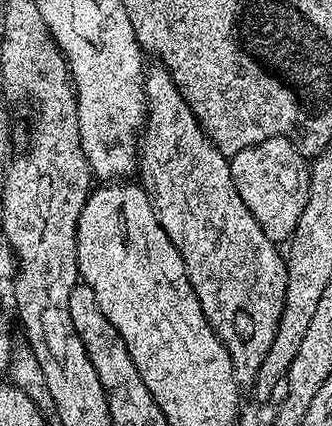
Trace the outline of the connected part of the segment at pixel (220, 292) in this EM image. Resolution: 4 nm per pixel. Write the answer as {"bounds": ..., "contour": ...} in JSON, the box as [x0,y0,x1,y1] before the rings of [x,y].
{"bounds":[137,63,287,387],"contour":[[[158,63],[152,66],[143,79],[147,119],[137,141],[137,181],[146,189],[157,219],[165,227],[165,235],[169,235],[185,263],[189,283],[201,303],[201,311],[205,311],[205,319],[229,351],[235,382],[241,387],[251,387],[255,384],[259,359],[269,351],[279,326],[285,303],[287,263],[280,246],[261,231],[257,219],[253,219],[249,207],[237,195],[230,160],[207,138],[165,66]]]}

